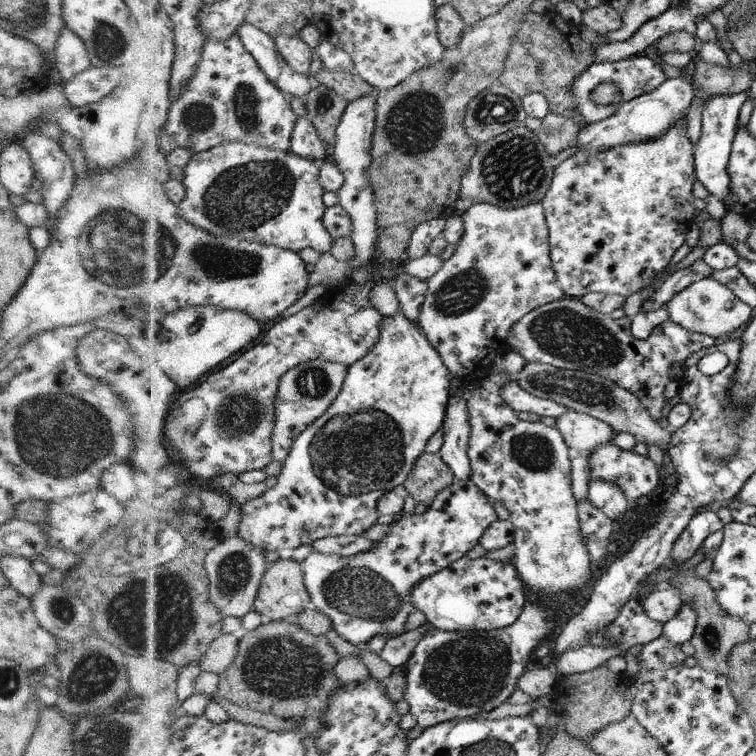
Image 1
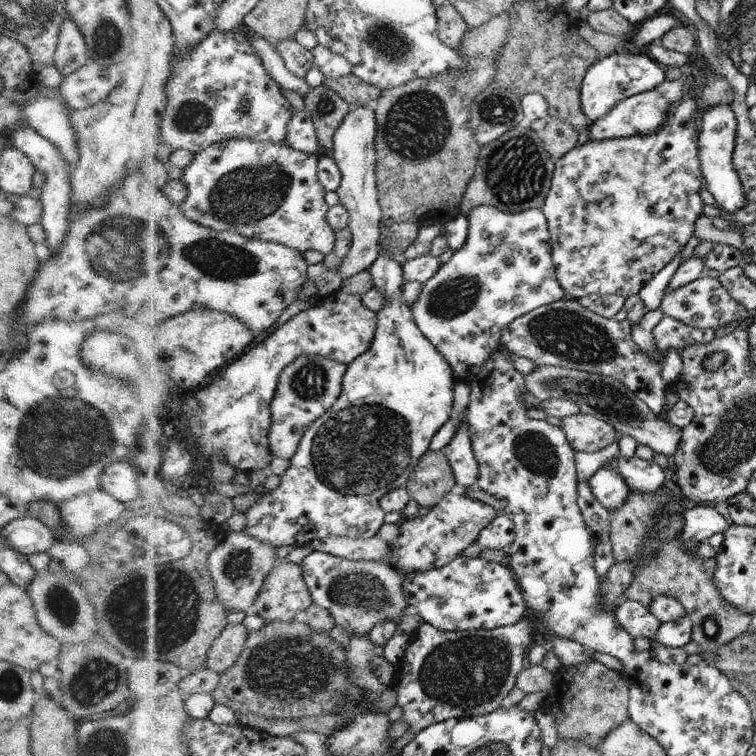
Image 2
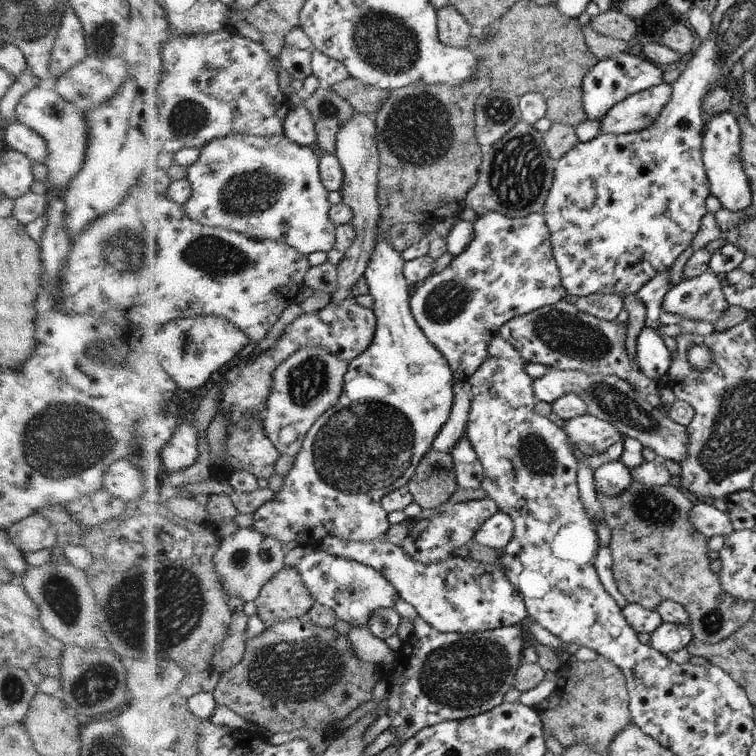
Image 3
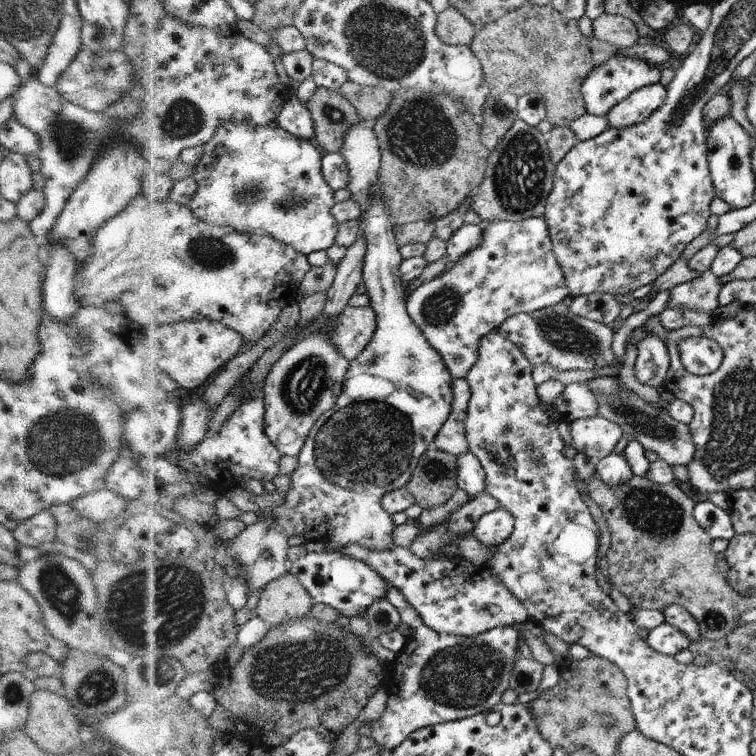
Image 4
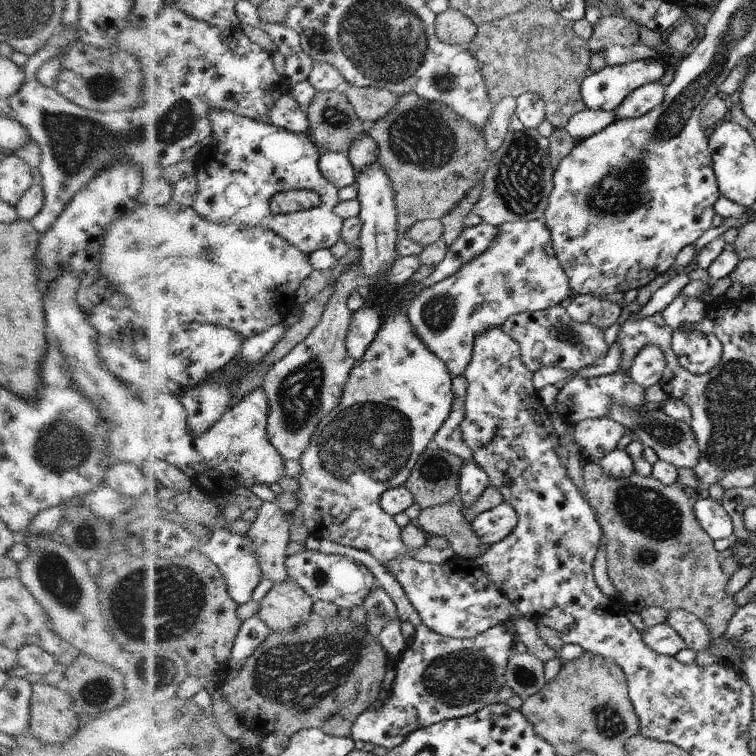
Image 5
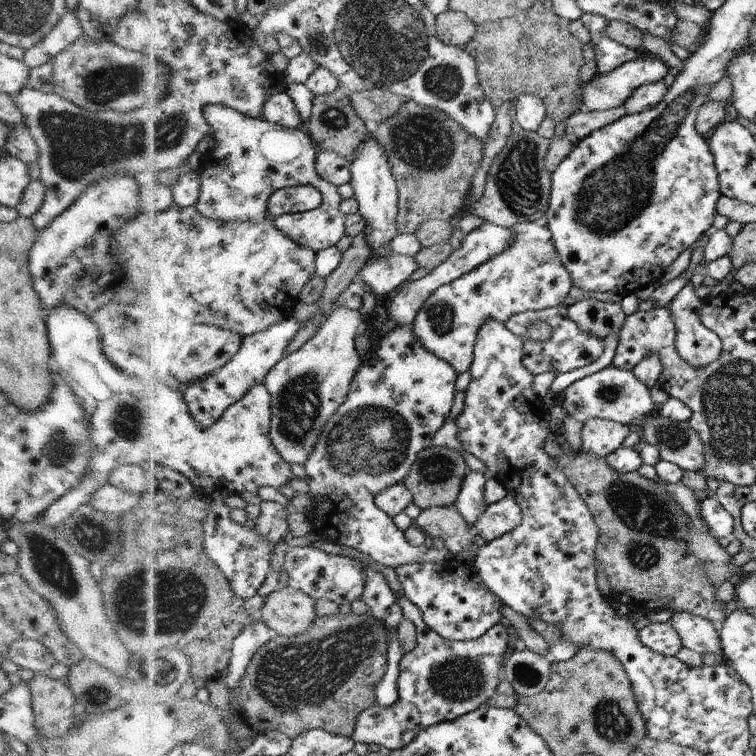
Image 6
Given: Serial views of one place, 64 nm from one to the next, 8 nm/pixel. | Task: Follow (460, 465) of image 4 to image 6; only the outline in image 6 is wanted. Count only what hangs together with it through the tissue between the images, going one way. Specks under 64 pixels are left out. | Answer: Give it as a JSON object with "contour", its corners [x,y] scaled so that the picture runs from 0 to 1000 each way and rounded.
{"contour":[[[622,624],[612,632],[607,655],[601,664],[606,677],[626,696],[630,687],[636,685],[642,676],[640,643],[644,636],[644,627],[639,624]]]}

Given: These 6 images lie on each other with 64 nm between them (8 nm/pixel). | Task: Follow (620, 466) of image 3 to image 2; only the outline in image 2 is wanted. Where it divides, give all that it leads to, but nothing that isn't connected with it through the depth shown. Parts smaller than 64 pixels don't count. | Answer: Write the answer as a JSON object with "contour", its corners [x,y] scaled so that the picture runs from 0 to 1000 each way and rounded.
{"contour":[[[798,618],[779,634],[780,648],[806,677],[823,671],[833,656],[829,638],[813,623]]]}

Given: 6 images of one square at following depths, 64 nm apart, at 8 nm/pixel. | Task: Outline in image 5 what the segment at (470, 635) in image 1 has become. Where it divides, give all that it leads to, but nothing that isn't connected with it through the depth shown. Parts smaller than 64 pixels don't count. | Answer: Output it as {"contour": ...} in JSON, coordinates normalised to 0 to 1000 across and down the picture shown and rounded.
{"contour":[[[413,706],[405,713],[401,725],[407,729],[459,734],[487,749],[499,762],[500,772],[508,776],[521,792],[530,823],[544,823],[549,835],[544,849],[524,873],[524,892],[520,917],[511,925],[511,931],[499,939],[479,943],[467,963],[467,976],[481,979],[495,985],[508,987],[519,995],[529,987],[541,972],[558,962],[618,948],[636,937],[659,929],[659,913],[667,907],[667,889],[675,870],[675,857],[681,852],[680,841],[669,833],[667,825],[657,825],[638,839],[623,845],[591,843],[567,832],[557,819],[556,811],[534,786],[533,775],[489,730],[439,717],[433,712],[417,710]]]}

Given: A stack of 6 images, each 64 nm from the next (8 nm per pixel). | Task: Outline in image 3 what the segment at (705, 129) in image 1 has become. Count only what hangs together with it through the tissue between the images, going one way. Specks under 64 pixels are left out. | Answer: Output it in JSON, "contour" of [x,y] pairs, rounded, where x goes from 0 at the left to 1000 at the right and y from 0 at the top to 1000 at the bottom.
{"contour":[[[966,146],[935,156],[933,180],[927,190],[933,226],[937,229],[938,250],[954,267],[954,272],[966,280],[984,279],[995,267],[996,253],[991,234],[981,222],[980,213],[980,167],[976,152]]]}

